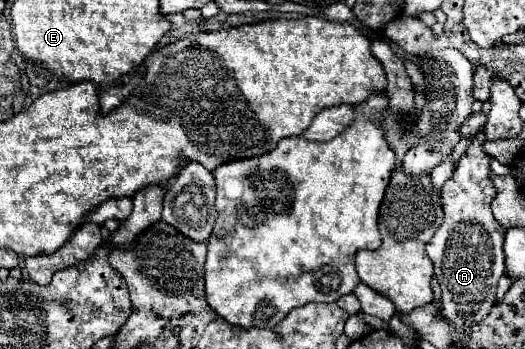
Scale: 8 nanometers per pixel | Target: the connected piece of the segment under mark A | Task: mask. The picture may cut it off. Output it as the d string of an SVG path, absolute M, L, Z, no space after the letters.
M472 141L460 157L452 177L442 185L444 221L426 245L426 253L434 263L436 279L442 287L440 313L462 333L466 325L482 321L490 307L496 303L496 287L502 277L504 265L504 233L506 229L496 223L490 203L496 197L492 185L490 157L484 153L482 143Z

